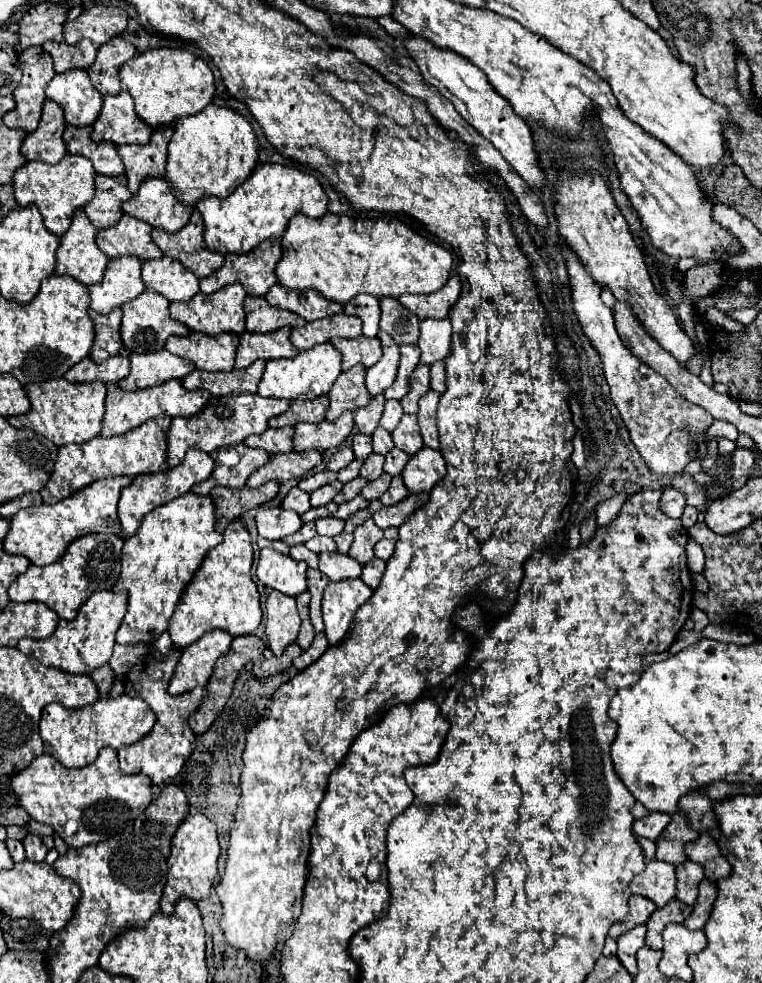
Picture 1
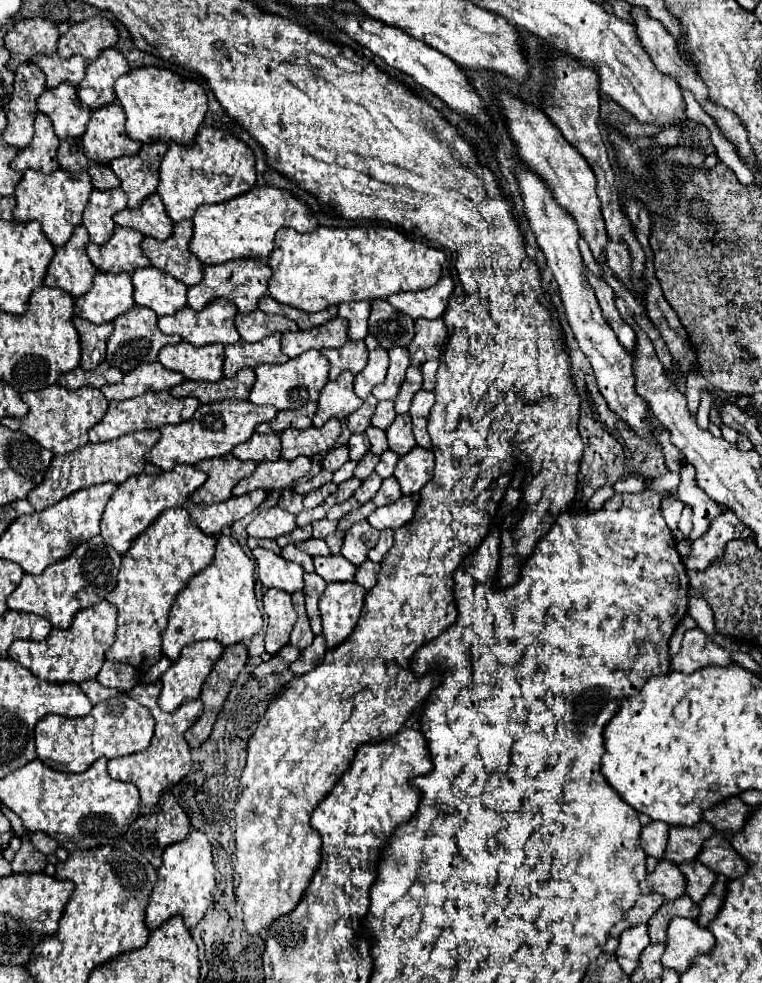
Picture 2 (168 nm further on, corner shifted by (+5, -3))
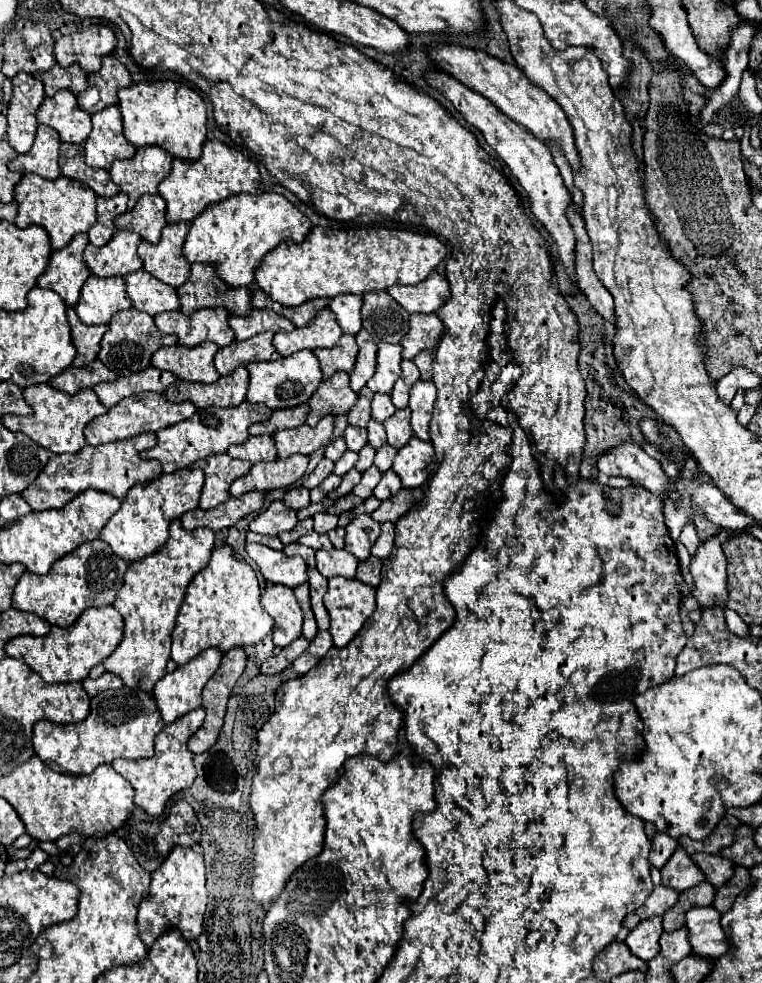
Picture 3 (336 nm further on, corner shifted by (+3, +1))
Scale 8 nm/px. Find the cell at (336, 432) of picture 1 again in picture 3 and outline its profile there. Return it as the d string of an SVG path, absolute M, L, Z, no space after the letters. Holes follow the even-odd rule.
M325 415L315 427L301 425L295 429L283 429L273 435L279 459L287 459L293 453L311 455L315 449L325 447L333 439L333 415Z

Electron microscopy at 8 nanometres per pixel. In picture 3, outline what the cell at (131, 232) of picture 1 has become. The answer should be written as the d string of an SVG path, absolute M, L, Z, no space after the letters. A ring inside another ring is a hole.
M115 231L113 239L103 245L87 245L85 249L85 263L97 277L125 277L133 271L139 271L143 267L141 257L137 255L137 245L141 237L135 231Z

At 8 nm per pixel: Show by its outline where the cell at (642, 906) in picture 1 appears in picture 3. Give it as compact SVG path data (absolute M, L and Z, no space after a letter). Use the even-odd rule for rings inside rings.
M657 885L657 887L653 889L653 893L649 895L649 899L645 901L645 905L643 905L639 911L635 911L635 913L631 913L631 915L625 917L623 927L633 929L639 921L643 921L643 919L647 919L647 917L663 915L667 909L671 909L671 907L675 905L677 897L679 897L679 891L673 891L673 889L669 889L669 887Z

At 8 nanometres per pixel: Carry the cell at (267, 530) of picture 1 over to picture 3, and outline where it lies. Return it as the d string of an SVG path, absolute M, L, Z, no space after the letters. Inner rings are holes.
M273 501L261 515L257 515L249 529L261 535L279 535L283 531L293 529L297 523L297 513L293 509L287 509L283 501Z

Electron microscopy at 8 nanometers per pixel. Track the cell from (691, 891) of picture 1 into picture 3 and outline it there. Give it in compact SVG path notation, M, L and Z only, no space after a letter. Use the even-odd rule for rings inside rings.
M697 853L697 855L691 855L691 859L697 867L701 867L701 871L705 873L705 881L711 883L715 889L721 887L733 875L733 863L731 863L731 873L729 873L729 859L723 859L721 855Z

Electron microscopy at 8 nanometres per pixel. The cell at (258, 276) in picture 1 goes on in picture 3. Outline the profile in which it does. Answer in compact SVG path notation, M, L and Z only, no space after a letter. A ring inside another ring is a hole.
M193 263L189 281L177 293L185 315L193 315L205 307L225 307L233 315L249 315L253 309L251 287L229 287L209 263Z

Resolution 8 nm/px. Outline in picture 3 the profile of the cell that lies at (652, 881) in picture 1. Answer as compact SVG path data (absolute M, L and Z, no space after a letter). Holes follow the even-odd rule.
M677 847L675 853L671 855L671 859L661 867L661 877L663 877L665 885L669 885L677 891L685 891L689 887L699 885L705 875L691 861L691 857L687 857L685 851L681 851L681 847Z

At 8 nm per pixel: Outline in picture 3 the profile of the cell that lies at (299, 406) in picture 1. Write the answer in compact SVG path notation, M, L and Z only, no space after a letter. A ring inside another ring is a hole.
M303 403L301 407L289 407L289 409L277 409L273 411L273 415L267 421L255 423L253 427L249 427L251 435L263 435L263 433L277 433L281 429L293 429L293 427L301 427L305 423L309 415L309 405Z

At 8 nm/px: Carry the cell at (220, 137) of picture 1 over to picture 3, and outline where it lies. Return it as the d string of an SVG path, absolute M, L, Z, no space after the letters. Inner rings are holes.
M213 139L203 143L203 153L195 161L173 159L171 173L161 181L159 193L167 203L167 223L177 221L193 221L203 207L209 203L217 203L229 195L237 193L257 193L261 183L261 175L255 163L249 163L241 151L227 147L225 143Z

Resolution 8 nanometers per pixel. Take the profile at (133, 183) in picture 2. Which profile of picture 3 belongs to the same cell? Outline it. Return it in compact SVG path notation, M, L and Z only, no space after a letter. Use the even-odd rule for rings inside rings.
M139 149L133 159L117 159L109 169L111 179L121 187L123 193L129 195L129 207L127 209L133 209L141 195L157 193L157 187L165 177L165 175L145 173L141 163L143 163L143 149Z

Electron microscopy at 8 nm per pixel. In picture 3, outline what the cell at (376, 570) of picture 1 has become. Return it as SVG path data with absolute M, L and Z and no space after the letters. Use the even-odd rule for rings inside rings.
M369 557L369 559L365 559L363 563L359 563L359 567L357 567L357 579L359 579L361 583L367 583L367 585L377 587L377 585L379 585L381 567L383 567L381 559Z

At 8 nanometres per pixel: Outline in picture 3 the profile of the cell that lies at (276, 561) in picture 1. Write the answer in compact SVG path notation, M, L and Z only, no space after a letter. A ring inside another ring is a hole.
M247 543L245 551L259 565L261 575L271 583L297 587L307 581L307 565L301 557L287 557L283 551L259 543Z

